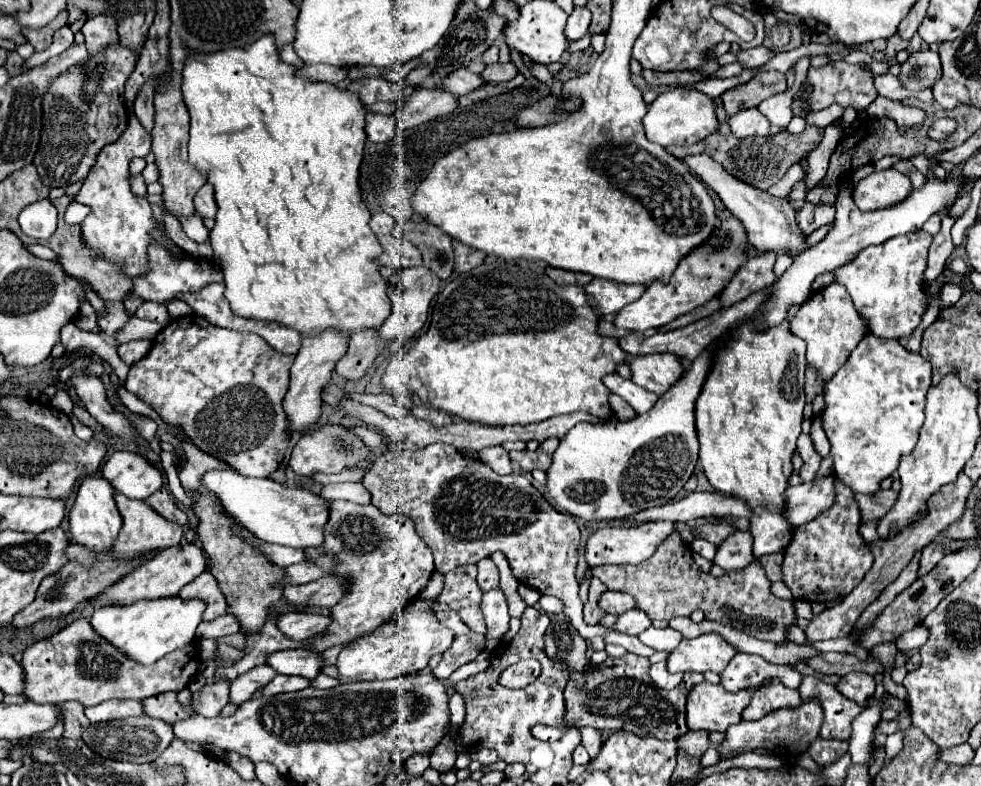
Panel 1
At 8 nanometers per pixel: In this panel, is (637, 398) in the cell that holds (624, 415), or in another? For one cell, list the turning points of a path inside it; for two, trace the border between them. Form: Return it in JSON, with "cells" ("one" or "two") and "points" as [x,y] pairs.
{"cells":"two","points":[[612,394],[619,395],[619,397],[625,399],[635,409],[636,414]]}

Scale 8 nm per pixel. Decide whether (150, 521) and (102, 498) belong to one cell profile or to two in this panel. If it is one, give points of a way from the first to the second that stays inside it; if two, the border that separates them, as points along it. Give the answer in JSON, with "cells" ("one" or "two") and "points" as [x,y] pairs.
{"cells":"two","points":[[111,551],[123,524],[121,514],[113,499],[114,490]]}

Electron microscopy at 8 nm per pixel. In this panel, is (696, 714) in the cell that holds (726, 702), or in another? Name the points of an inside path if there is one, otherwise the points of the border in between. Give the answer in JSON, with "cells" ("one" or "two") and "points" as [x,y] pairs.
{"cells":"one","points":[[711,709]]}

